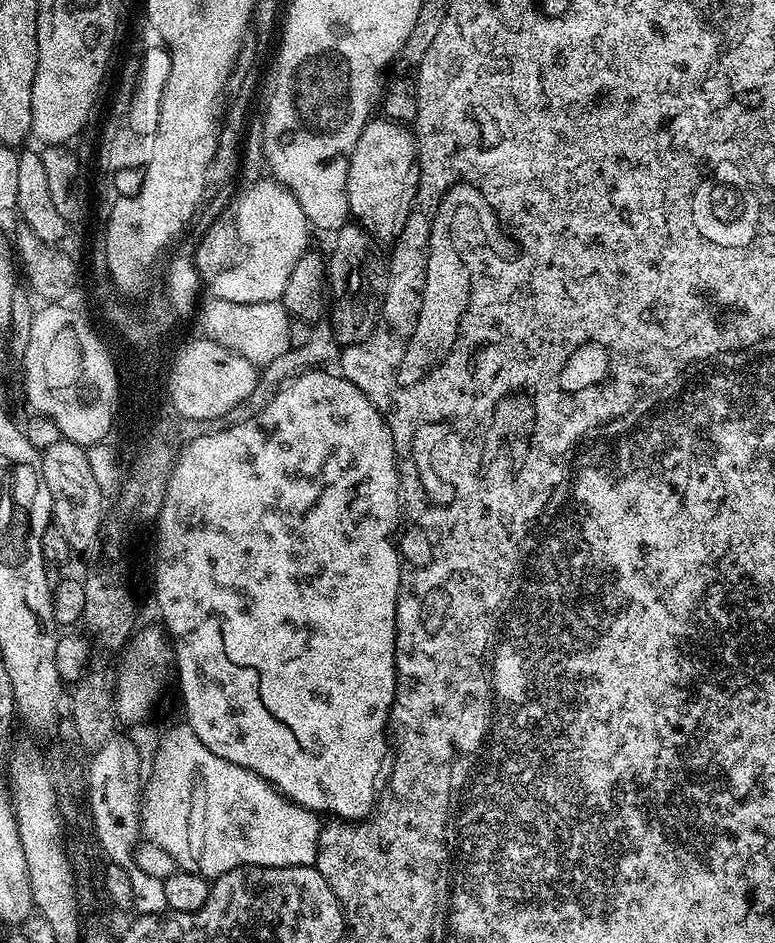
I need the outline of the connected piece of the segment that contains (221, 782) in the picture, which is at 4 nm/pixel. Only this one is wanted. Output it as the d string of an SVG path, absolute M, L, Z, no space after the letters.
M180 722L177 728L172 728L160 740L160 745L156 748L156 757L152 760L152 773L147 773L146 779L142 784L142 799L140 802L140 823L142 832L149 841L156 843L170 854L171 858L176 860L177 865L183 871L196 872L199 876L205 878L215 878L226 874L235 868L245 868L248 864L257 864L267 868L289 868L290 866L306 866L307 864L315 865L316 851L318 850L318 838L322 820L315 812L309 808L303 808L300 804L295 804L288 797L283 796L269 780L263 780L258 774L238 766L234 762L226 762L226 758L218 758L218 754L210 751L205 744L200 741L198 734L187 722Z

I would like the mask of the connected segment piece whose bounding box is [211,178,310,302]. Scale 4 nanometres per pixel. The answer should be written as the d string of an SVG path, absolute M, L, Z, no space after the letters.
M275 179L260 180L249 187L249 194L245 196L244 203L240 206L240 237L246 245L247 255L244 256L240 268L233 272L225 273L217 281L217 286L212 289L211 295L218 300L226 302L270 302L280 300L286 290L286 281L290 279L290 270L294 270L294 262L302 258L309 251L308 232L310 225L302 206L294 198L294 194L283 184L277 184Z

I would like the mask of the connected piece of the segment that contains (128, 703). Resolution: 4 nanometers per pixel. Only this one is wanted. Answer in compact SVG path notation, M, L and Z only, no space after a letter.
M142 628L131 637L128 653L121 658L120 669L114 672L114 711L128 724L142 723L155 710L160 695L168 688L168 679L174 676L174 656L165 629Z

